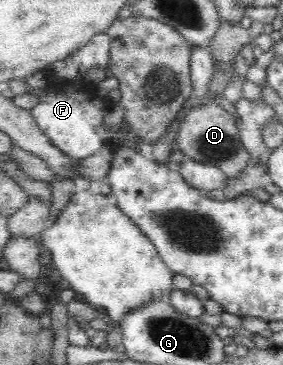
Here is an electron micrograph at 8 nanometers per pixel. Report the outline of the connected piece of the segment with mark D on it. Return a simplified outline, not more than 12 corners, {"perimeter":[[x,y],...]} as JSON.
{"perimeter":[[216,101],[184,118],[177,143],[188,159],[241,177],[250,153]]}

